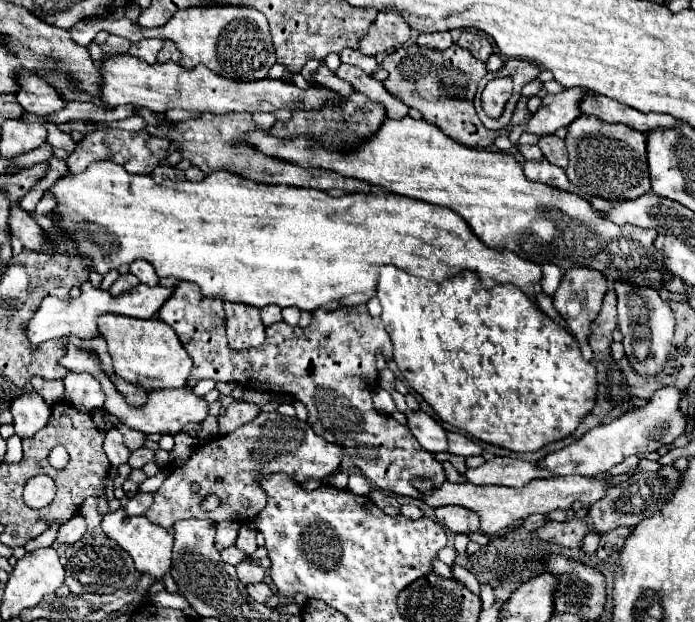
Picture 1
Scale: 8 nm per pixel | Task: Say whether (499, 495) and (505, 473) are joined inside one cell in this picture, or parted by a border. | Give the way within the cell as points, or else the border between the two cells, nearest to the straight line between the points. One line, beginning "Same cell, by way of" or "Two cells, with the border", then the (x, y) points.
Two cells, with the border (466, 481), (479, 486), (523, 487), (531, 482), (531, 480), (545, 479), (552, 475)

